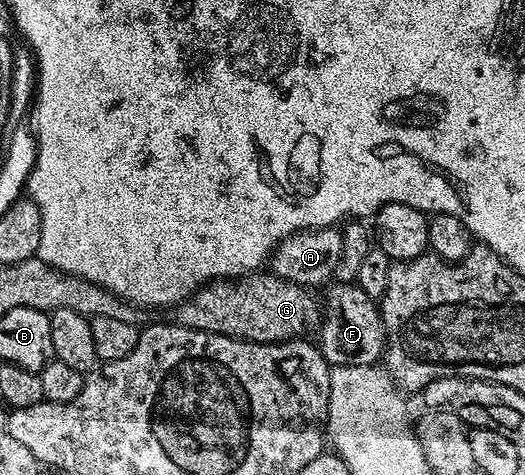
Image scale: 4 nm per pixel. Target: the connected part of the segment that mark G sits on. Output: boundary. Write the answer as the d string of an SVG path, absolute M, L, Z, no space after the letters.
M256 271L245 277L212 281L201 289L195 290L185 301L174 306L174 324L184 325L186 329L196 329L206 333L216 333L226 337L236 337L239 341L256 341L262 345L273 345L276 341L293 341L304 336L307 328L318 326L321 309L315 306L308 290L302 285L294 285L275 276L270 271Z

